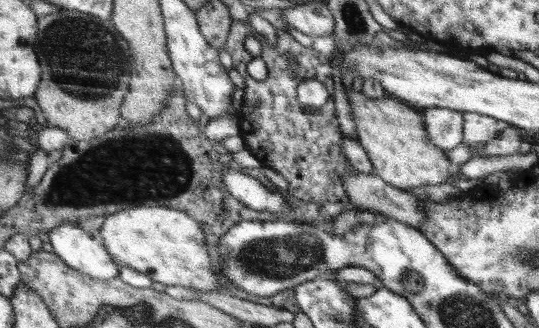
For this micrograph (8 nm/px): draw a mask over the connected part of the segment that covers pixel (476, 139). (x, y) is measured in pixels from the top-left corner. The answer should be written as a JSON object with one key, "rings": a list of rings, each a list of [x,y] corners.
{"rings":[[[462,112],[462,117],[465,118],[463,143],[470,149],[486,146],[486,142],[494,142],[509,127],[504,120],[474,112]]]}

